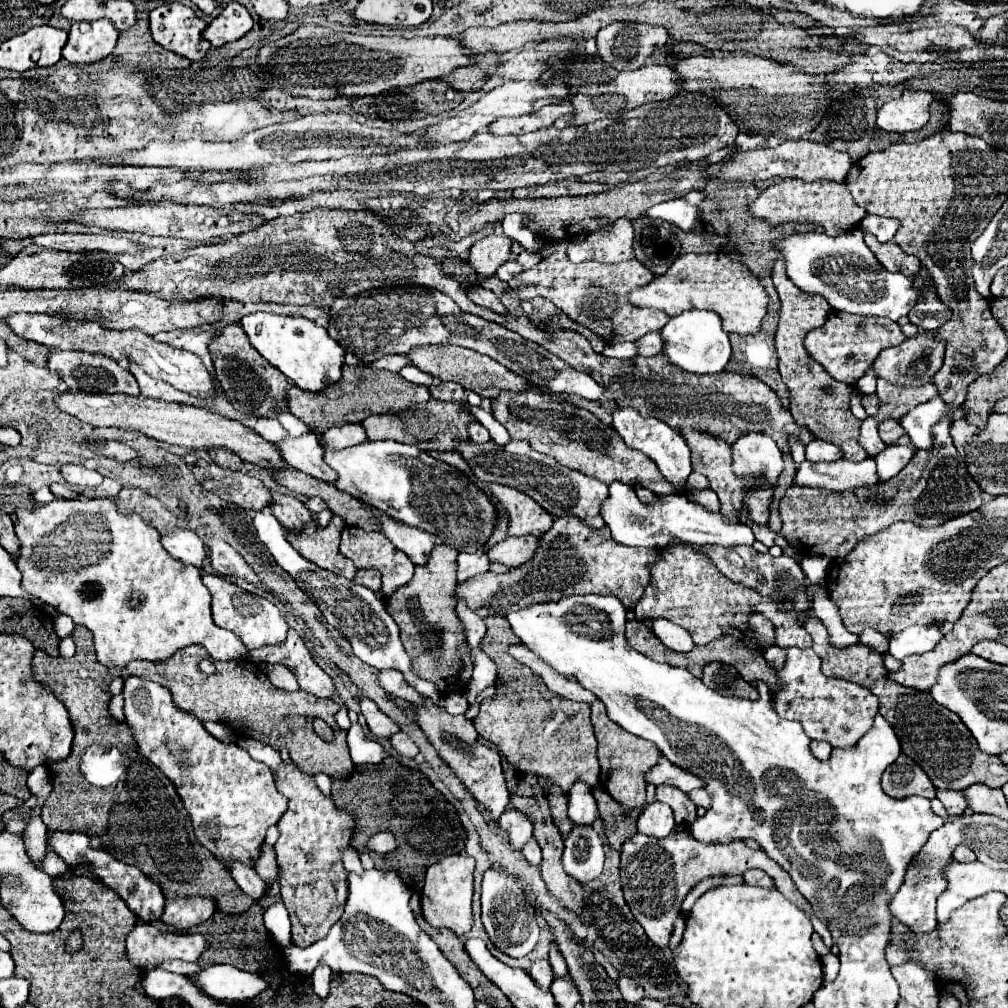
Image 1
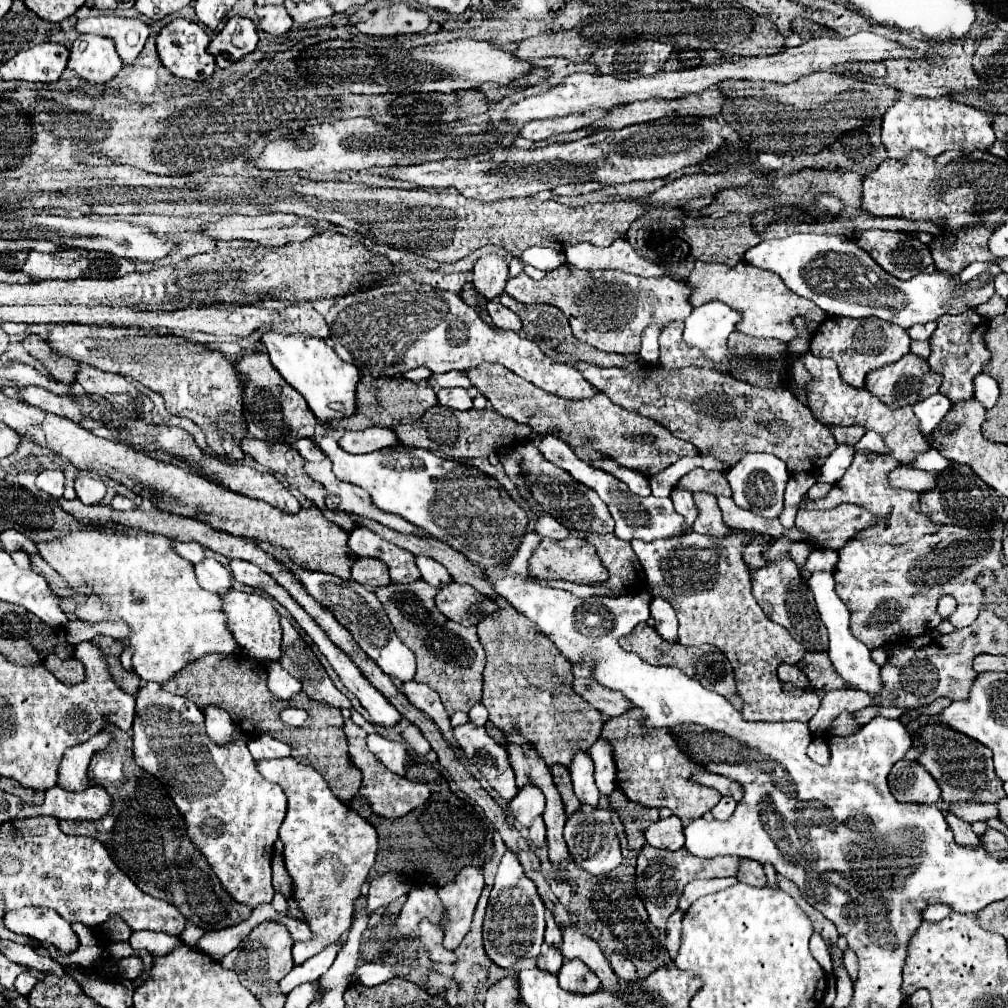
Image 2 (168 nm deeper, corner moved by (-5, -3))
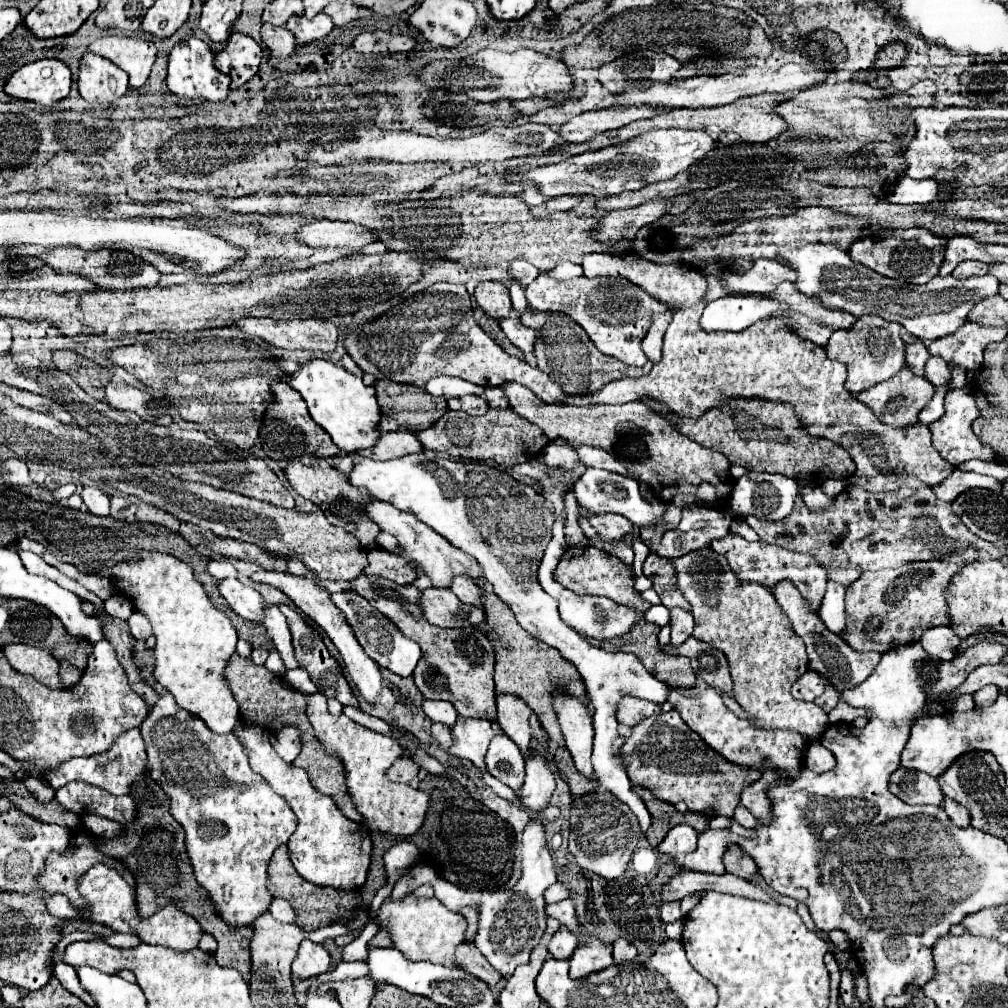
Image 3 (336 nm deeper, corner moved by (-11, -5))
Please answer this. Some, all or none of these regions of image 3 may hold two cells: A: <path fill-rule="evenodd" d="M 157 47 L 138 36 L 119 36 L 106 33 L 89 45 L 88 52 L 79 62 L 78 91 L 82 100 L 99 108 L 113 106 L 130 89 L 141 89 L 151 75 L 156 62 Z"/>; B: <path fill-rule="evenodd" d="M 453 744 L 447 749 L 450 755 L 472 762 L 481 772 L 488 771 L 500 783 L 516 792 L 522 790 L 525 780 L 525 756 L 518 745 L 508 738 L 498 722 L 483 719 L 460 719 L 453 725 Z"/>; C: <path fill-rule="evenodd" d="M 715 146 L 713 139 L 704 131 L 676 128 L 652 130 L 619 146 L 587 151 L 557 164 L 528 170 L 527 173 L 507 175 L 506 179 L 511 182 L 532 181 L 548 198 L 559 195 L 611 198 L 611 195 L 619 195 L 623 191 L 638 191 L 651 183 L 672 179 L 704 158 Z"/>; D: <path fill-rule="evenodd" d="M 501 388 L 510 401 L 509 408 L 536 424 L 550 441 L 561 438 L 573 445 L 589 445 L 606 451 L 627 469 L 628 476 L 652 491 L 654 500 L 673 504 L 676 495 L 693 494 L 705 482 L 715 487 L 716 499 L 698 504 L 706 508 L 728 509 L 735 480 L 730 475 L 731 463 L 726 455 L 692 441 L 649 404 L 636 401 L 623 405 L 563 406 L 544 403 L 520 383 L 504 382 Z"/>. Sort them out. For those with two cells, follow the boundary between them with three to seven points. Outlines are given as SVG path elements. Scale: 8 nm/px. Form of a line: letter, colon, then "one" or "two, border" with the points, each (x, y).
A: two, border (88, 50), (104, 56), (119, 66), (127, 75), (129, 86)
B: two, border (503, 734), (495, 735), (489, 743), (484, 758), (487, 770)
C: one
D: one

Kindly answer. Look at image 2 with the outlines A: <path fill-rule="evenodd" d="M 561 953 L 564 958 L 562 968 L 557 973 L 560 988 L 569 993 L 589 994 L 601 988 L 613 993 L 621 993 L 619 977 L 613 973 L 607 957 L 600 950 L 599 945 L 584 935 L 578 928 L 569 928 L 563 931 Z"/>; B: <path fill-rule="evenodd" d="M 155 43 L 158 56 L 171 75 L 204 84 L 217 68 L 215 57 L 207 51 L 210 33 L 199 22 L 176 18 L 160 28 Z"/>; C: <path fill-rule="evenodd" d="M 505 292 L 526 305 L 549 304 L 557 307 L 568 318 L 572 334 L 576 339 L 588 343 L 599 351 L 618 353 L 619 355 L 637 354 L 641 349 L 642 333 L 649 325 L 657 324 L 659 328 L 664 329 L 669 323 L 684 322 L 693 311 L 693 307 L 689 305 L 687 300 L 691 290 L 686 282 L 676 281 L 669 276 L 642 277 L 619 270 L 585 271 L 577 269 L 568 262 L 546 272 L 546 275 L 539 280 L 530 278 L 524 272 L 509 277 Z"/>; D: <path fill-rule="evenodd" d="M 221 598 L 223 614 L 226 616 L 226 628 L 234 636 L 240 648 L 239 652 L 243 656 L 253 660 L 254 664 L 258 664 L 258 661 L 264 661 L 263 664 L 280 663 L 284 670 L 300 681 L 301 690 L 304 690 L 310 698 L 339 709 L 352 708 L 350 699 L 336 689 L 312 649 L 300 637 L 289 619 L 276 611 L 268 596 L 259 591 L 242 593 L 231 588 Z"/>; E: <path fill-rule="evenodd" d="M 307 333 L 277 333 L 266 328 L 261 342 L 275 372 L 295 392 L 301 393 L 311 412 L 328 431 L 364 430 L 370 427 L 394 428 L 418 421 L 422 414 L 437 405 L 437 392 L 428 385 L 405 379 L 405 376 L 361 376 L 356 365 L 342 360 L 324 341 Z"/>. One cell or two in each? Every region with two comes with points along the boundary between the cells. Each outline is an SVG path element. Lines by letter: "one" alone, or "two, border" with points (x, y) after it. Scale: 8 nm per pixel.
A: two, border (564, 960), (579, 958), (599, 979), (601, 987)
B: one
C: one
D: two, border (281, 616), (282, 638), (280, 641), (279, 659), (276, 661)
E: two, border (360, 375), (355, 385), (356, 406), (353, 413), (338, 419), (331, 419), (325, 424)

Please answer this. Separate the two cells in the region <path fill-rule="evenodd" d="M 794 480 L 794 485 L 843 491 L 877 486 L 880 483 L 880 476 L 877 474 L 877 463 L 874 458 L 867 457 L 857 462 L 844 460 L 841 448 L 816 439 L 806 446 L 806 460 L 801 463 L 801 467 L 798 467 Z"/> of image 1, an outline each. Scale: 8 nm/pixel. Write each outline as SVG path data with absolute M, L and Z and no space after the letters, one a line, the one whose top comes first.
M819 439L813 440L806 446L806 460L812 462L836 462L844 459L841 448L835 444L822 442Z
M867 457L857 462L844 459L831 463L805 460L798 467L794 480L794 485L843 491L877 486L880 476L876 460Z

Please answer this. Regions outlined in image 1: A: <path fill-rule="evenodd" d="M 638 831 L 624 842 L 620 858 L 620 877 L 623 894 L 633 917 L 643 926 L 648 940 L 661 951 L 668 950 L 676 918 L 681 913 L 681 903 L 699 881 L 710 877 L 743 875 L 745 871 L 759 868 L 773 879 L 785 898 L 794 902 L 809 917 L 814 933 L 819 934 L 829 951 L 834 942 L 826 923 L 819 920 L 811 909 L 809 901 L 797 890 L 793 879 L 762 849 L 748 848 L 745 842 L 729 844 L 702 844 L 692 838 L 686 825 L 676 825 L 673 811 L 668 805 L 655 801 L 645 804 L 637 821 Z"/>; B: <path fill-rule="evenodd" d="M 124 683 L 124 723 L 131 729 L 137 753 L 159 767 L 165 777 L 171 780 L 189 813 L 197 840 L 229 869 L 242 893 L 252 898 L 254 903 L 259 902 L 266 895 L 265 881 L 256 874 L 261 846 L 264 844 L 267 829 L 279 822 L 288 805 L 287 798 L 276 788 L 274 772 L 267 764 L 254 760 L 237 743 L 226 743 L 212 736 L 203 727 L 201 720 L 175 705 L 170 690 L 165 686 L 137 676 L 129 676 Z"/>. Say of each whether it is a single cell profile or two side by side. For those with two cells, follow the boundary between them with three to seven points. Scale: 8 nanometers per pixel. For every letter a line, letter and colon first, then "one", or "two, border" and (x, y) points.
A: two, border (675, 824), (672, 830), (661, 838), (652, 837), (638, 831)
B: two, border (229, 868), (233, 861), (240, 861), (255, 870)

